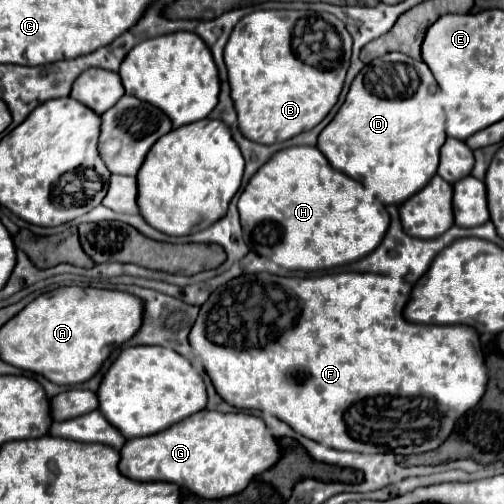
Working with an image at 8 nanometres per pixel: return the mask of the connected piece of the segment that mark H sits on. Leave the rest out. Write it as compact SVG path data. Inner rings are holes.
M317 147L277 151L239 197L247 245L289 271L323 271L353 263L377 247L389 227L389 213L371 189L331 167Z

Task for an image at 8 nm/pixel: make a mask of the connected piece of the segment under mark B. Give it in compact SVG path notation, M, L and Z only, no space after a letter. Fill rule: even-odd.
M273 9L245 15L225 47L239 131L255 143L273 145L319 125L343 89L351 43L343 21L331 13Z

